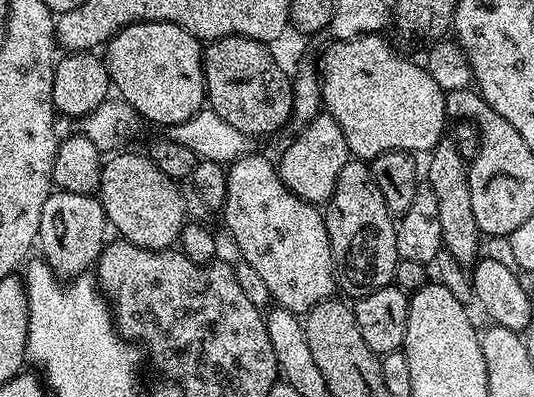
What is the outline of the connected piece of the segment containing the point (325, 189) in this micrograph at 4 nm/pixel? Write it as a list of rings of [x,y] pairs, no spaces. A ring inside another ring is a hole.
[[[321,111],[303,126],[304,129],[284,149],[278,160],[280,178],[285,187],[303,201],[326,203],[332,197],[338,175],[350,160],[346,135],[326,111]]]

